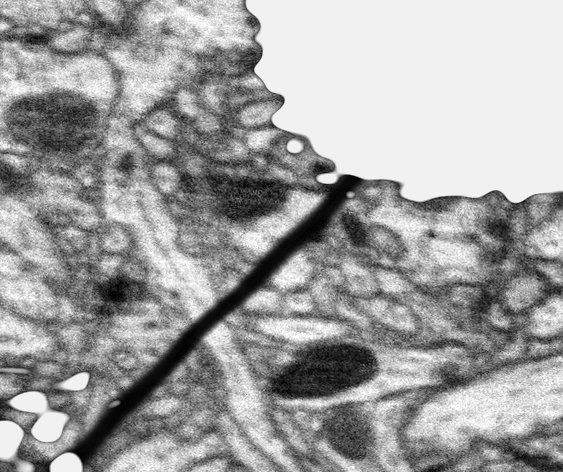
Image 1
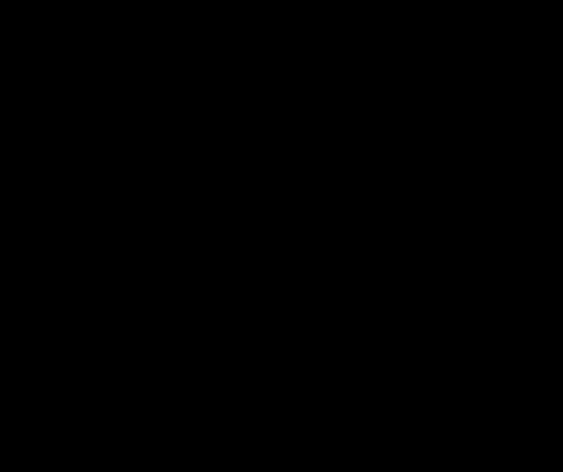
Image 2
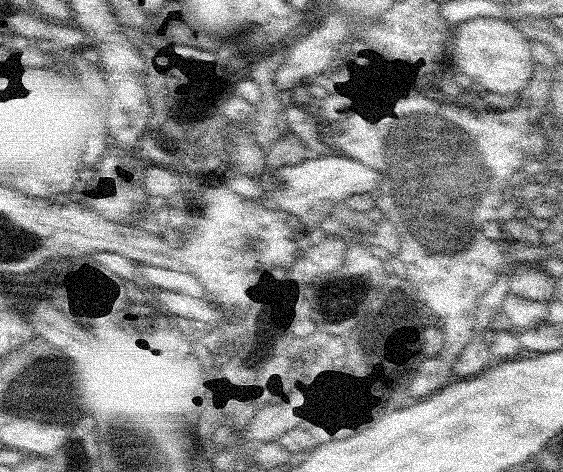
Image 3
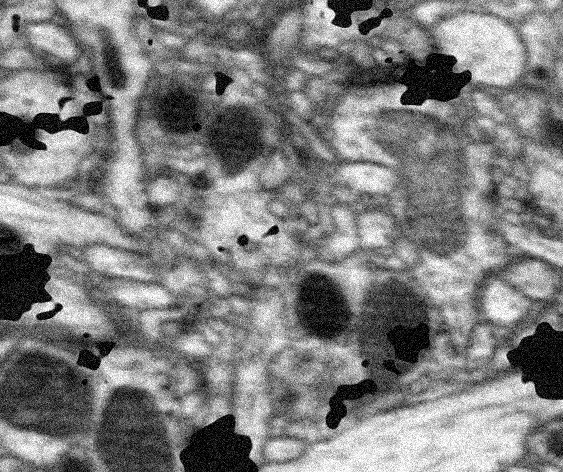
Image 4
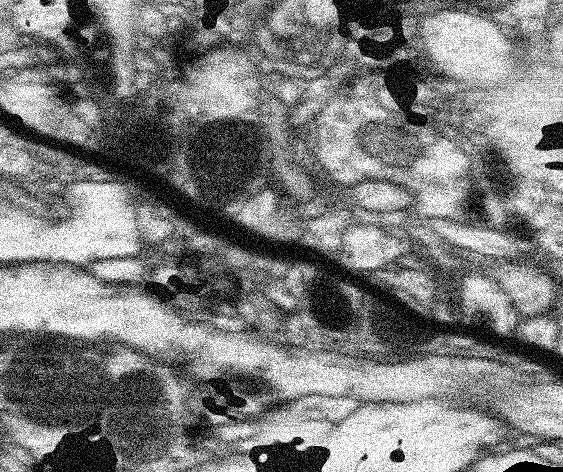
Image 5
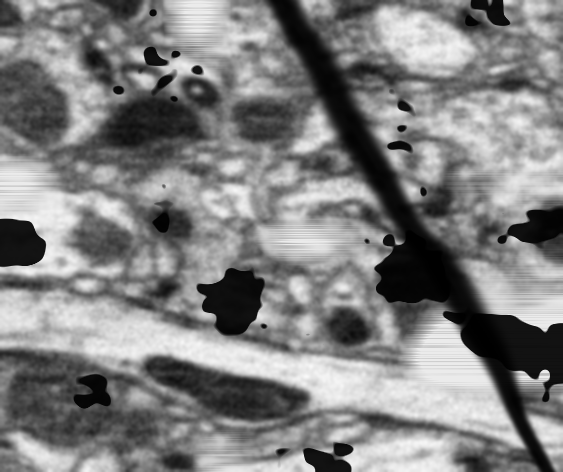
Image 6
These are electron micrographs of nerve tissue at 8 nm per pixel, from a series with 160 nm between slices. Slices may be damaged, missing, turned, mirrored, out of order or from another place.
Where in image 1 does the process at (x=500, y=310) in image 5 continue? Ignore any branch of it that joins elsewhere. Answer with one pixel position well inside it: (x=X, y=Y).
(x=556, y=315)

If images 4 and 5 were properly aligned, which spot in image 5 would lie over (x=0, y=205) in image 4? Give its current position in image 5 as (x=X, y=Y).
(x=6, y=191)

